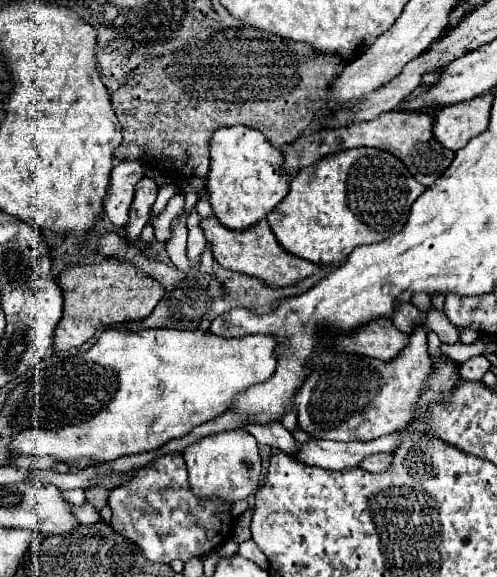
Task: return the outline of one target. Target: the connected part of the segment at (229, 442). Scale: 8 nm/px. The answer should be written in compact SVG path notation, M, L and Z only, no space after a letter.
M224 430L212 436L204 436L198 442L190 444L182 452L188 466L190 488L200 498L220 496L226 502L236 502L248 496L254 496L262 486L262 462L258 452L258 442L244 430Z

